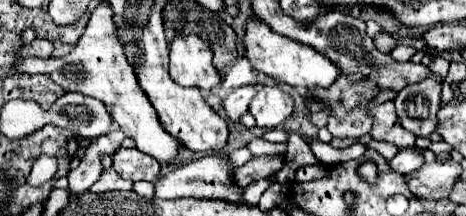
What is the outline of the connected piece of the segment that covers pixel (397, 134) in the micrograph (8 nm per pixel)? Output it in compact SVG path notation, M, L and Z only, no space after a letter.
M391 101L373 107L371 115L373 115L373 127L371 127L369 135L375 141L393 143L399 149L411 149L415 145L415 135L409 133L409 131L405 131L399 125L397 113L395 113L395 105Z

